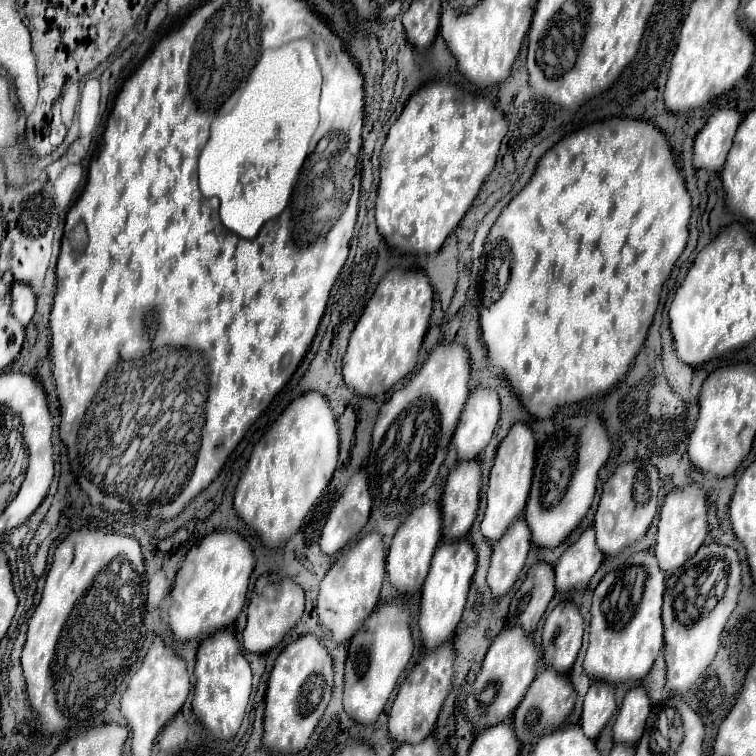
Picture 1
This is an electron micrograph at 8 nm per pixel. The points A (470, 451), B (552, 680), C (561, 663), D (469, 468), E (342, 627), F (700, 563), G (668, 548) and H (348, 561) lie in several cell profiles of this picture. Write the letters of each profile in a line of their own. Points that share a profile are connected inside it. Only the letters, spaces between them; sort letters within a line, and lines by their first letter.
A
B
C
D
E H
F
G

